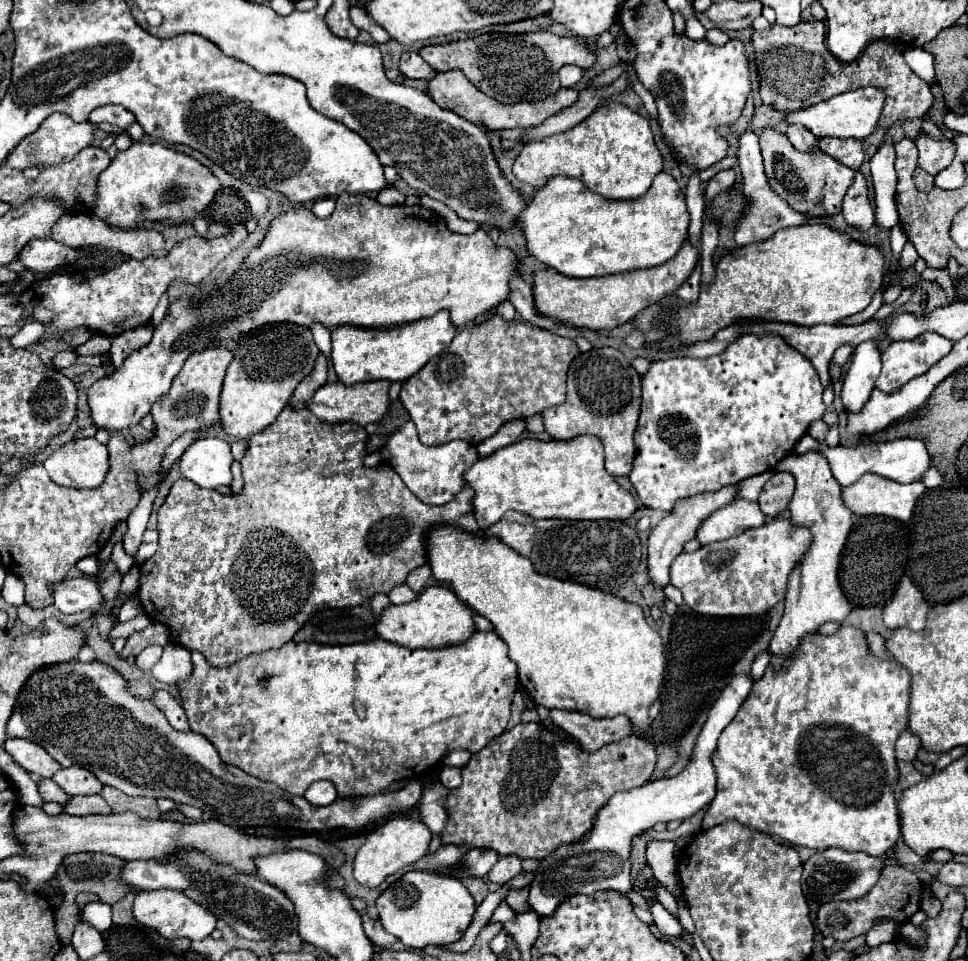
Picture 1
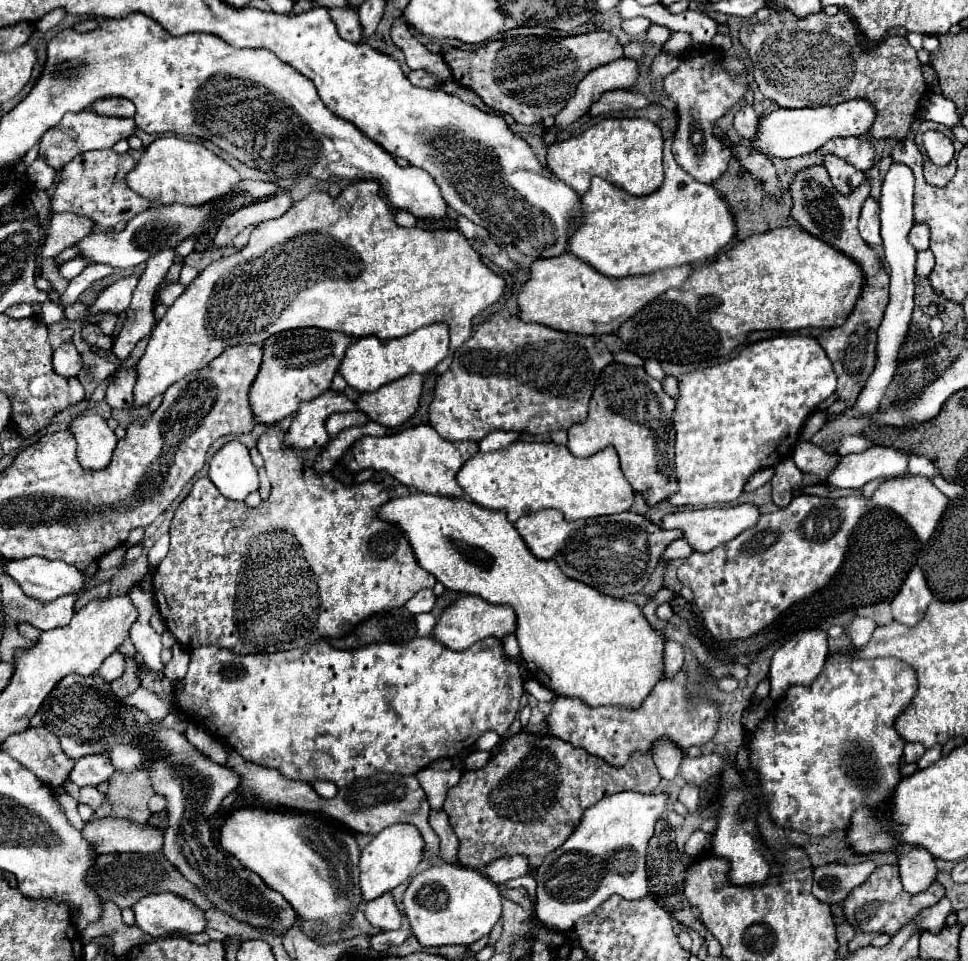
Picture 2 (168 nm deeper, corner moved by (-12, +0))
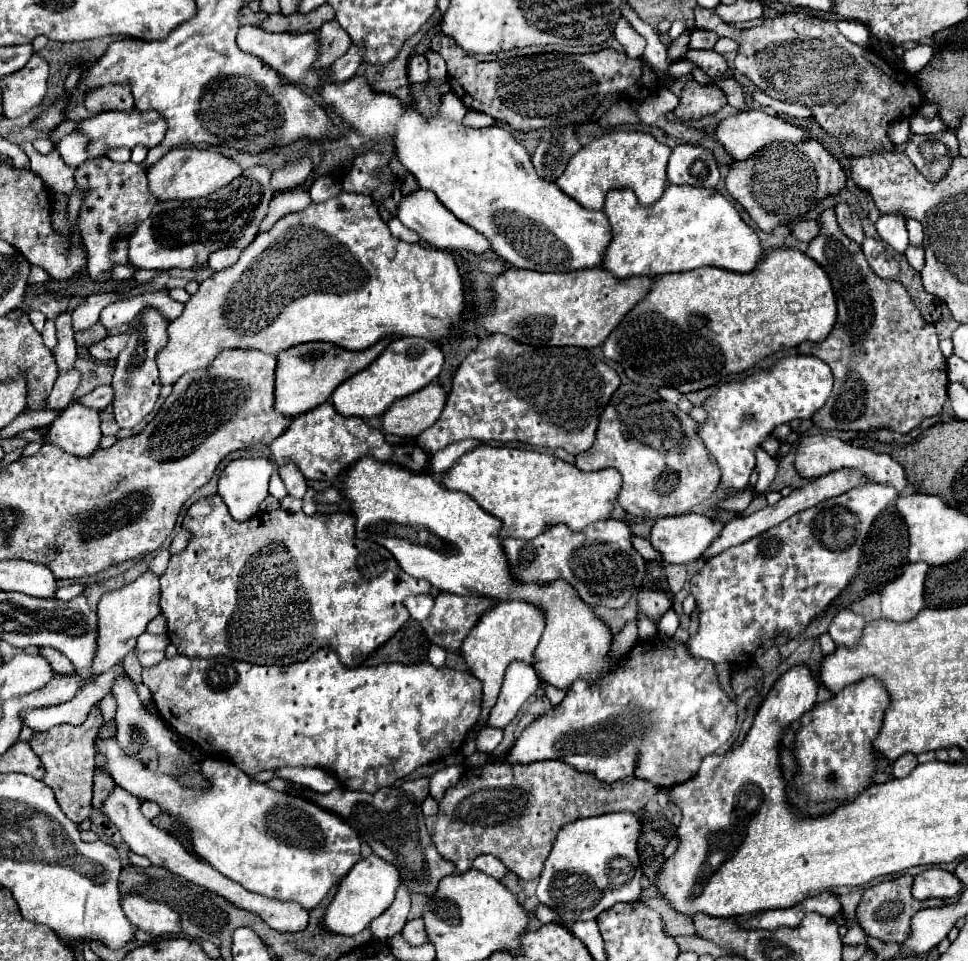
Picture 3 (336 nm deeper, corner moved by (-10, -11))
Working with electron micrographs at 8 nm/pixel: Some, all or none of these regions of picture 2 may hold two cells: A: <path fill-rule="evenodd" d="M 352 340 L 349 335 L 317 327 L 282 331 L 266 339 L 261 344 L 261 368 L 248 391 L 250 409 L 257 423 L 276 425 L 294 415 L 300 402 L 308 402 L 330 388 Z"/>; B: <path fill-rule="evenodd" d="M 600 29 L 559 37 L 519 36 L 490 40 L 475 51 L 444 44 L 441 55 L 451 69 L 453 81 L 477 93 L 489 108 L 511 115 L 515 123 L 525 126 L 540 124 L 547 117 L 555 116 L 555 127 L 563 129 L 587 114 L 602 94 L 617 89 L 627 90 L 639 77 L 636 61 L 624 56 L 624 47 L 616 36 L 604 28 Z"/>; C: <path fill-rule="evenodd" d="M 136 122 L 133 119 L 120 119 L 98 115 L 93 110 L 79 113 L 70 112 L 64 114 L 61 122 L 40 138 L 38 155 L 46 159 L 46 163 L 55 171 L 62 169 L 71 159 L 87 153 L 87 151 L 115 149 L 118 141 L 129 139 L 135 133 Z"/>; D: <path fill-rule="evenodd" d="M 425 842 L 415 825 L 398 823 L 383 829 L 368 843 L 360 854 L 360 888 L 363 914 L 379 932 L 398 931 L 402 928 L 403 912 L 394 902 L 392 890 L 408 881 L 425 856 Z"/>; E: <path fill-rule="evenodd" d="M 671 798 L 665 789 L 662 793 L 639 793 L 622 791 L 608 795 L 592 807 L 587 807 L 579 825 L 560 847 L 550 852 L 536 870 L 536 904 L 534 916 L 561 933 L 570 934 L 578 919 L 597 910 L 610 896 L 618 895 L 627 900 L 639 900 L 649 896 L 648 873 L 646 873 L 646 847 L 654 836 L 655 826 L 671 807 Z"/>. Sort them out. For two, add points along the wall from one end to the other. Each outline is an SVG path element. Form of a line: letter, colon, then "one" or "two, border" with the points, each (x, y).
A: one
B: two, border (623, 56), (590, 70), (576, 85), (573, 94), (565, 105), (554, 115)
C: one
D: two, border (390, 892), (384, 892), (376, 898), (363, 902)
E: one

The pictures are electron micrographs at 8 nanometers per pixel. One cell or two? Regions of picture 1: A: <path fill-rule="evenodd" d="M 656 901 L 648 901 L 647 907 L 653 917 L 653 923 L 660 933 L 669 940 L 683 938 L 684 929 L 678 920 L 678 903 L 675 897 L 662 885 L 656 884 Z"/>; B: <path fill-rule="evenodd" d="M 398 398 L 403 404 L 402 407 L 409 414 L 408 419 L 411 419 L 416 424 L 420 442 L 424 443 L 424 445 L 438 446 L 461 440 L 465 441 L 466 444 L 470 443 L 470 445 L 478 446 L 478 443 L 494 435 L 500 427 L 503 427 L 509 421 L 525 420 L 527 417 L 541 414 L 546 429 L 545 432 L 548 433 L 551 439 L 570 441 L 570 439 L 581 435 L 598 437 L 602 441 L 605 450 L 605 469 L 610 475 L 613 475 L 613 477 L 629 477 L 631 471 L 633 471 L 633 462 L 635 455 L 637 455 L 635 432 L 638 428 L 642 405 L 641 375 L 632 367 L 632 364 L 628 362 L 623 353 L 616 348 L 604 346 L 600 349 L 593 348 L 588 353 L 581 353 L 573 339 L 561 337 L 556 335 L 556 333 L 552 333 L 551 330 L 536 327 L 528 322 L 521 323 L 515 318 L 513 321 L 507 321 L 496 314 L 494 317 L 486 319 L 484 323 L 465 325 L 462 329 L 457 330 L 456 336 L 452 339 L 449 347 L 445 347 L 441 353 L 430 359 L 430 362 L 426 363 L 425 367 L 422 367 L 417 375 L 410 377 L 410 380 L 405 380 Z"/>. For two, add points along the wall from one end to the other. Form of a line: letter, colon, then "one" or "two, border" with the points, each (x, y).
A: two, border (656, 900), (667, 910), (677, 919)
B: two, border (580, 352), (569, 365), (566, 373), (565, 400), (557, 405), (546, 408), (540, 413)

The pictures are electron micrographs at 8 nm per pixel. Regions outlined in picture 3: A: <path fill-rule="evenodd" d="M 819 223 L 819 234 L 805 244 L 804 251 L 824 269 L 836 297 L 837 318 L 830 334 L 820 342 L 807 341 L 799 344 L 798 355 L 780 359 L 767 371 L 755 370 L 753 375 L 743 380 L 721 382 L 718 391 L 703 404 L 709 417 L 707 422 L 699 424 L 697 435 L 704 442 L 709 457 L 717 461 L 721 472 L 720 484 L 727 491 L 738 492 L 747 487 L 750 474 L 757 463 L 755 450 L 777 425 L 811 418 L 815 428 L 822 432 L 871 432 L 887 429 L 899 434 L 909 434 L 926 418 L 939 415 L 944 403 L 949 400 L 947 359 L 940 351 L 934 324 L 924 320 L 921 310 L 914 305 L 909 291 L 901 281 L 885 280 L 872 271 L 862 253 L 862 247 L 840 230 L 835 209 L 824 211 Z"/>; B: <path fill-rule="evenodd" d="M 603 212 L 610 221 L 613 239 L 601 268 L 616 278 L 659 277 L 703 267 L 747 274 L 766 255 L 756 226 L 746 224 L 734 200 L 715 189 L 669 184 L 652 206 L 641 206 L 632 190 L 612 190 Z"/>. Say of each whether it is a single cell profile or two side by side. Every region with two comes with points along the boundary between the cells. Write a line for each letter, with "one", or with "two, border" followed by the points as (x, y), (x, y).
A: two, border (798, 355), (819, 357), (829, 367), (832, 374), (832, 386), (827, 400), (811, 417)
B: one

